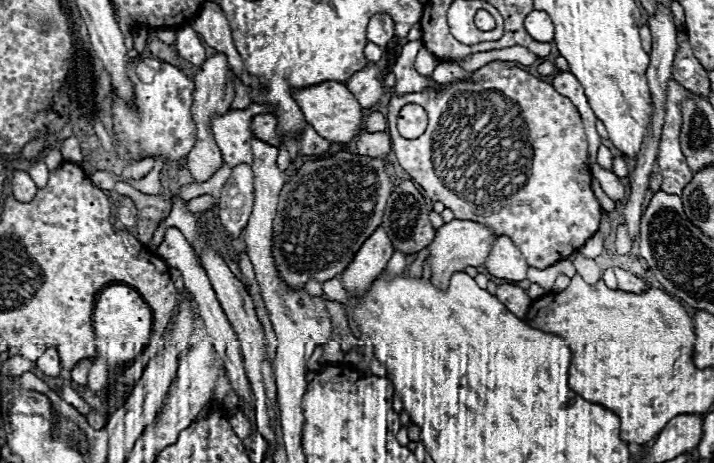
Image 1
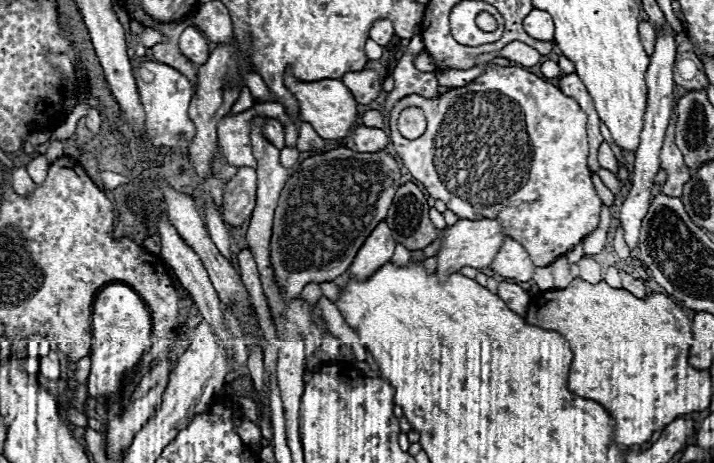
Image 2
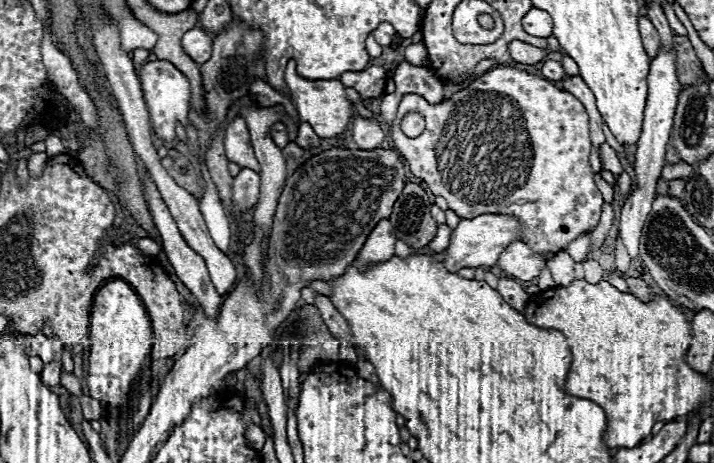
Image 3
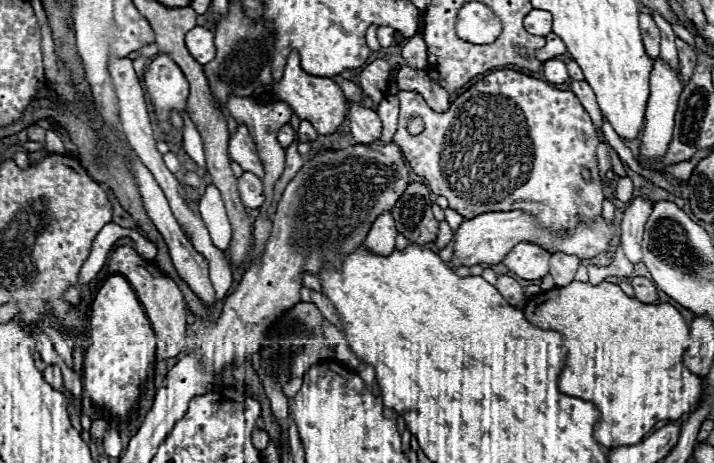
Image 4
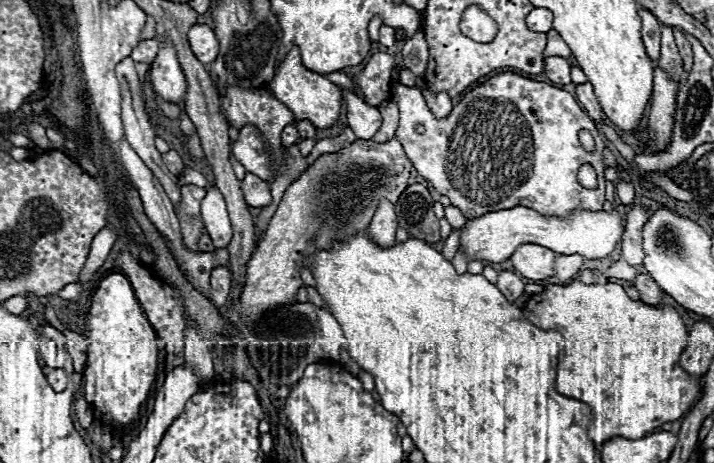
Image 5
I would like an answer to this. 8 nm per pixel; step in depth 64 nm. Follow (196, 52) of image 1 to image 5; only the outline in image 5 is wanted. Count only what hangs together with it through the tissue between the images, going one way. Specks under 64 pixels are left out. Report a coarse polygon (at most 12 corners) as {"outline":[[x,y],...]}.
{"outline":[[194,24],[188,42],[202,64],[218,56],[218,40],[206,24]]}

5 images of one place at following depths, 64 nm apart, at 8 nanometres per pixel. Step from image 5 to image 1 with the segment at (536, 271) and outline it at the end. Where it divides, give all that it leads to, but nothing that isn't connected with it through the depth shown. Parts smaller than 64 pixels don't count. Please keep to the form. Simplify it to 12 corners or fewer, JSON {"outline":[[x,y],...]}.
{"outline":[[508,236],[492,242],[484,266],[496,278],[526,280],[528,264]]}

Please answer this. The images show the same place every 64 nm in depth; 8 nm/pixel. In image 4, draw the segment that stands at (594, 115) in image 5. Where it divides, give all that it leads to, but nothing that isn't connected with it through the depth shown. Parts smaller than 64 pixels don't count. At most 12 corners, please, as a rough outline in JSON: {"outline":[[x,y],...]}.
{"outline":[[572,80],[570,90],[578,96],[600,132],[604,118],[592,88],[584,80]]}

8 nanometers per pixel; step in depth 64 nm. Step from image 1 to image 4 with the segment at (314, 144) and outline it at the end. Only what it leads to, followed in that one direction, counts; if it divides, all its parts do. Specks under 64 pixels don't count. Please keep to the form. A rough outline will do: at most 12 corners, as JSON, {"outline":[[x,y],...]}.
{"outline":[[302,120],[298,142],[314,142],[318,132],[312,124]]}

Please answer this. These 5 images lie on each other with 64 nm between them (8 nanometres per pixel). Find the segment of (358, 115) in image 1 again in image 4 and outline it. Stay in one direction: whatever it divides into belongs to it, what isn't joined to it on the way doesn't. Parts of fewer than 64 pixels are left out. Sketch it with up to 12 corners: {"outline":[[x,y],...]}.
{"outline":[[296,52],[288,56],[274,92],[312,122],[334,134],[348,100],[330,78],[306,74]]}

